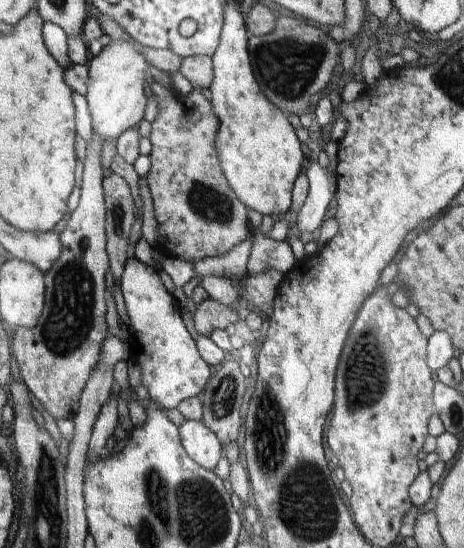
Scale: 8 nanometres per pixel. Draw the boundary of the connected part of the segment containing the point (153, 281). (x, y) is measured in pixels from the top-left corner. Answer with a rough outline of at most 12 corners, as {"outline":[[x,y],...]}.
{"outline":[[133,256],[120,282],[129,354],[163,409],[199,397],[199,354],[158,270]]}

